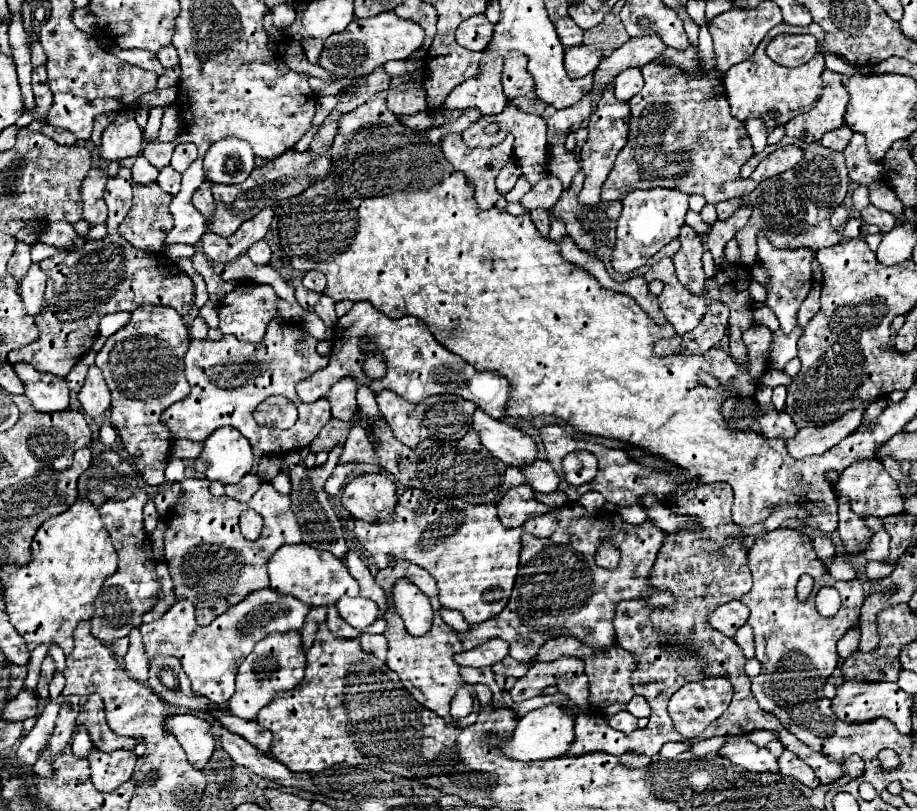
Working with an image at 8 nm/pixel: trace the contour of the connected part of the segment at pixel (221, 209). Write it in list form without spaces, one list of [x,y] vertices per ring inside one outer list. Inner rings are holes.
[[[290,148],[282,156],[268,160],[260,168],[254,168],[252,176],[248,176],[248,180],[244,180],[244,184],[238,184],[238,186],[212,184],[212,194],[214,194],[218,206],[216,206],[216,216],[212,218],[210,230],[228,238],[242,226],[244,220],[256,216],[268,204],[286,202],[288,198],[304,192],[308,186],[324,180],[326,174],[330,174],[330,154],[328,152],[326,152],[326,156],[316,156],[316,160],[312,160],[310,152],[298,152],[298,150]]]

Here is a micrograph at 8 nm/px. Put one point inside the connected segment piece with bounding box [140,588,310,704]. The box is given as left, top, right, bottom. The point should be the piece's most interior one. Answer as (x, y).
(210, 655)

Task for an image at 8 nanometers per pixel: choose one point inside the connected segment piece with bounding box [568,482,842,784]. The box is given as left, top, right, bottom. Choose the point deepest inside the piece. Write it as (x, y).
(672, 647)

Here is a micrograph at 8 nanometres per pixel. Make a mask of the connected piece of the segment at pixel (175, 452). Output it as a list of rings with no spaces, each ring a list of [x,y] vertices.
[[[176,440],[172,444],[172,458],[196,458],[202,450],[202,442],[192,440]]]

